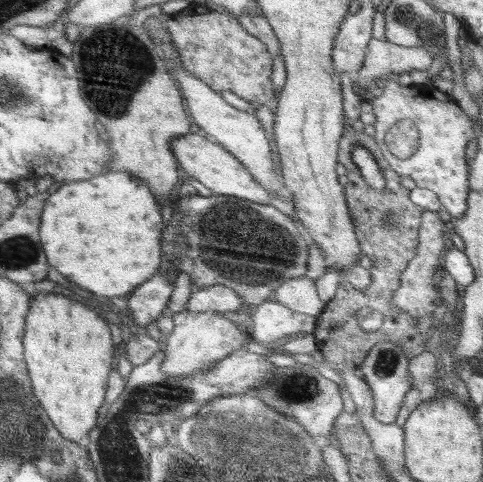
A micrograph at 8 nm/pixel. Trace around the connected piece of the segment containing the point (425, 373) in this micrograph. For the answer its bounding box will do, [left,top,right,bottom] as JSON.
[395,353,440,427]

